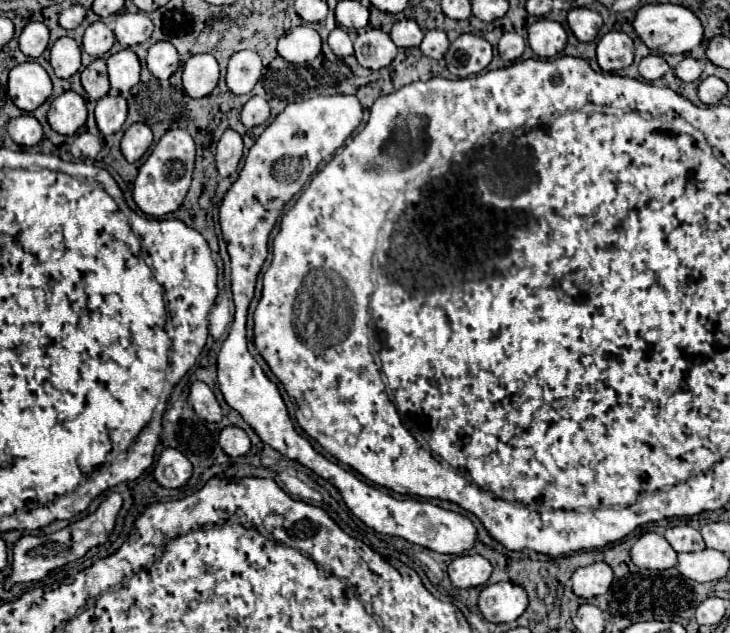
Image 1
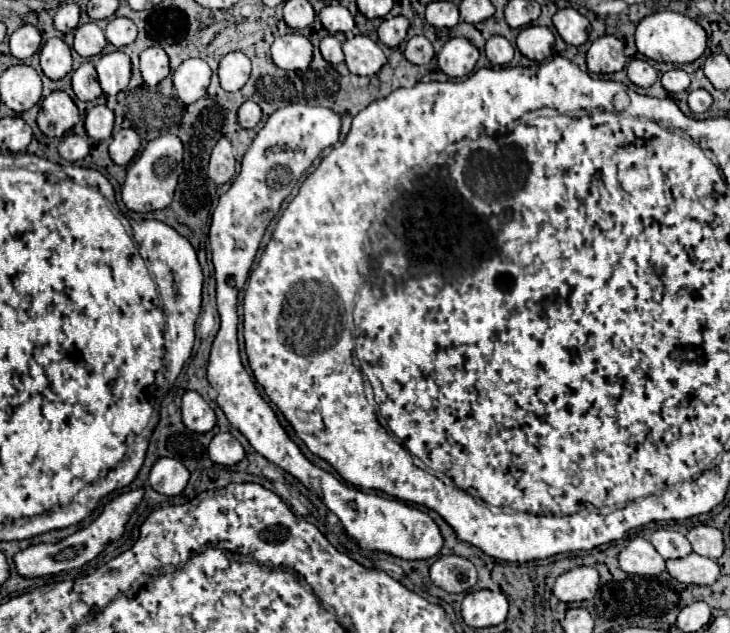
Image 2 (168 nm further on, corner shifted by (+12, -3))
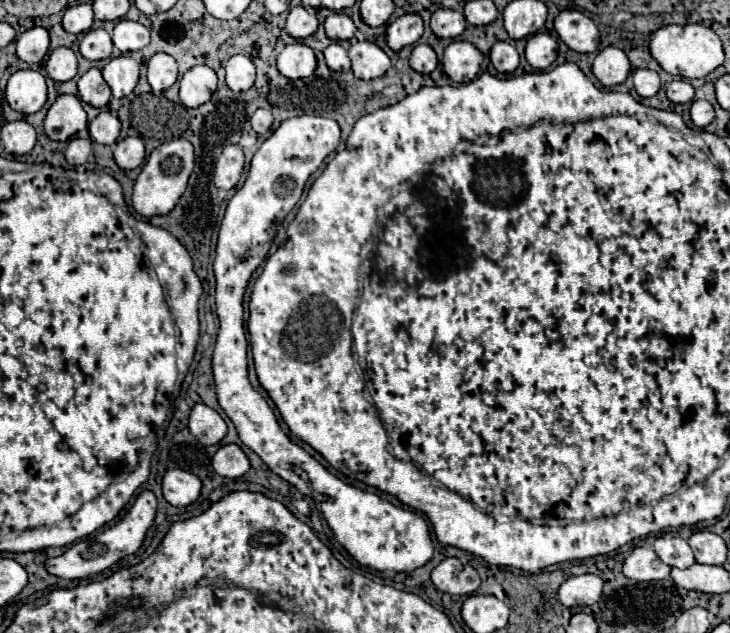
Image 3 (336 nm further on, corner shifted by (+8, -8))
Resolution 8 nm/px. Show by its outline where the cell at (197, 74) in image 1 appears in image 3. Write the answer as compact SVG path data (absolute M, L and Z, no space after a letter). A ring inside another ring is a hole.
M208 66L190 68L180 80L180 100L186 108L198 108L208 102L218 84L216 72Z

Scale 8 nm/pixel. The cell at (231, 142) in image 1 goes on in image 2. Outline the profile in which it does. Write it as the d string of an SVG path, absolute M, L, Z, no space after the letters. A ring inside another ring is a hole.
M222 137L216 143L216 147L212 149L210 165L208 165L208 177L216 185L222 185L222 183L232 179L234 167L236 167L236 157L232 153L232 145L230 145L230 141L226 137Z

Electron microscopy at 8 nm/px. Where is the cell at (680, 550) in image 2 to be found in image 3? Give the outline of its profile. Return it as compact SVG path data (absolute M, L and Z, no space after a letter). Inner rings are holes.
M658 536L652 548L658 554L658 558L668 566L688 568L694 564L692 548L680 536Z

